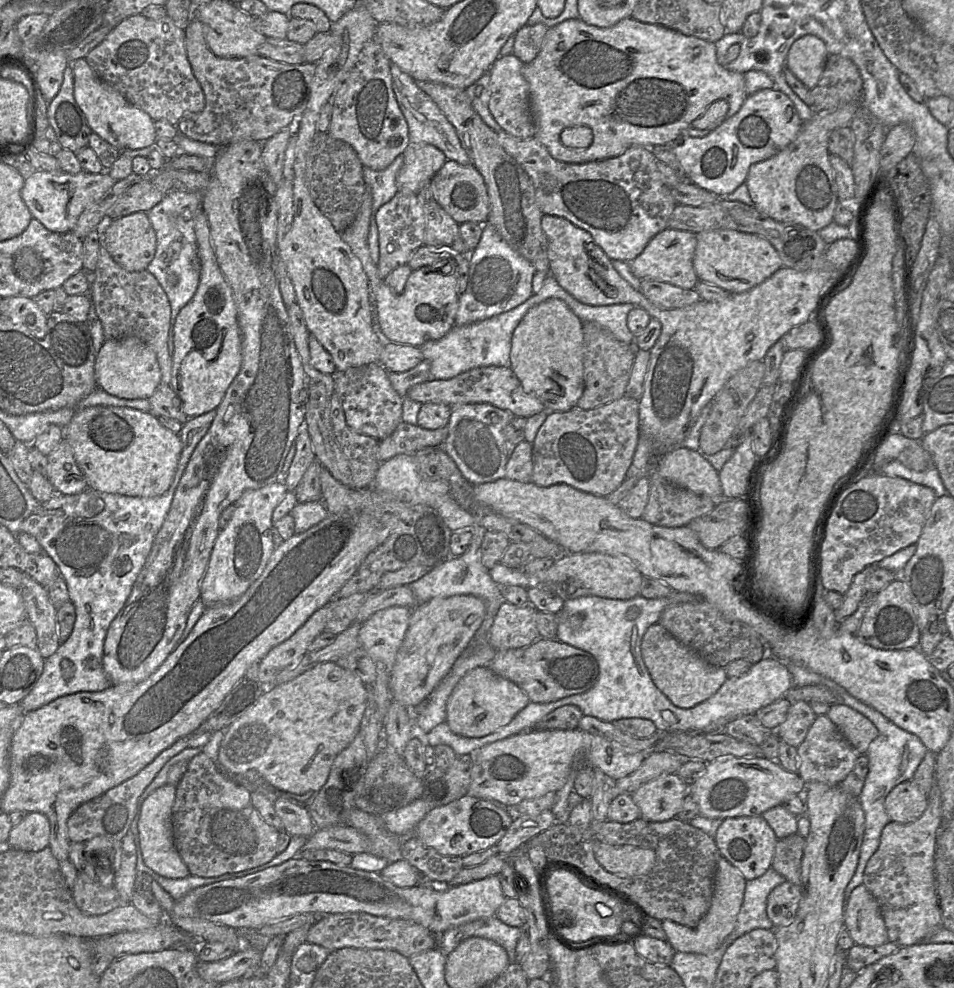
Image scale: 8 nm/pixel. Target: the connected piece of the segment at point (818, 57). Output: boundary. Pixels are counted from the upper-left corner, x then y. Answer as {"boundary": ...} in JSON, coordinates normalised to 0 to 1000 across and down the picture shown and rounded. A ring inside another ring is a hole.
{"boundary":[[[844,35],[830,45],[825,56],[824,69],[850,91],[855,88],[868,57],[862,39],[854,35]]]}

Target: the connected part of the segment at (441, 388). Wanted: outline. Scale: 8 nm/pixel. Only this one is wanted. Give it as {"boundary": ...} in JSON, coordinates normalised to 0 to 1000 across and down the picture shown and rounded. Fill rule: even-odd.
{"boundary":[[[500,371],[472,384],[448,385],[432,391],[426,402],[441,409],[462,408],[473,413],[483,409],[513,408],[546,423],[555,423],[572,416],[570,409],[561,400],[548,394],[546,387],[534,371]]]}

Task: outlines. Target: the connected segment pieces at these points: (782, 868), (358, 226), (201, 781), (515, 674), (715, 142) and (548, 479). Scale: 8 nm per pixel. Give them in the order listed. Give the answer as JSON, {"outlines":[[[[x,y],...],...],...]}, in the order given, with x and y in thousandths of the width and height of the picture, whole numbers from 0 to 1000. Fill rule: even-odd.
{"outlines":[[[[836,843],[816,849],[809,879],[824,892],[840,897],[840,877],[845,849]]],[[[383,187],[383,195],[371,224],[358,235],[357,241],[377,263],[387,283],[389,307],[392,307],[393,322],[399,341],[406,345],[440,351],[448,345],[459,344],[468,339],[478,326],[481,310],[480,274],[478,266],[460,263],[457,266],[434,273],[429,278],[420,297],[413,297],[396,276],[386,251],[386,236],[390,216],[390,198]]],[[[210,761],[196,774],[196,779],[184,796],[180,818],[180,842],[184,860],[200,886],[220,889],[253,883],[284,871],[290,863],[294,841],[280,834],[266,818],[262,802],[237,787],[225,772]]],[[[565,646],[549,656],[522,658],[512,676],[542,692],[560,712],[575,712],[612,701],[624,692],[628,681],[626,669],[618,661],[583,646]]],[[[812,89],[800,90],[784,96],[776,111],[741,138],[714,139],[697,147],[703,148],[717,172],[718,179],[723,184],[758,199],[781,185],[788,166],[810,159],[831,144],[836,138],[841,126],[842,122],[839,120],[831,103],[822,94]]],[[[656,400],[617,415],[601,413],[591,417],[573,417],[573,423],[559,447],[557,487],[568,493],[595,490],[621,501],[636,503],[656,485],[669,450],[670,440],[670,406]]]]}

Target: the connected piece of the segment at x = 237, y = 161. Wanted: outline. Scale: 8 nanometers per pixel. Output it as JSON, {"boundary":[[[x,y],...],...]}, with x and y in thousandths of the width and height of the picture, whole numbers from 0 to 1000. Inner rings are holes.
{"boundary":[[[253,142],[232,149],[223,162],[219,184],[212,196],[211,211],[218,222],[227,266],[247,306],[254,342],[254,368],[251,379],[227,412],[226,422],[218,437],[200,461],[184,494],[178,516],[130,614],[112,638],[107,675],[117,693],[151,689],[186,655],[198,620],[210,605],[211,589],[232,537],[230,525],[233,518],[244,511],[257,497],[271,495],[295,485],[299,463],[320,430],[322,384],[305,338],[301,311],[295,301],[288,275],[290,186],[285,183],[275,165],[275,146],[276,144],[267,142]]]}

